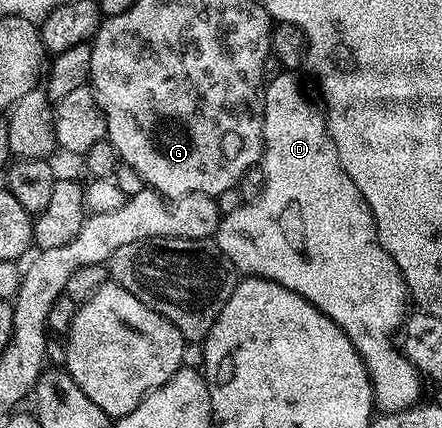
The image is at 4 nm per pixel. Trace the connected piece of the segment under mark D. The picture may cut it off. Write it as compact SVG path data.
M283 72L264 87L264 191L257 202L243 203L236 212L221 217L214 235L215 244L241 275L270 278L298 292L298 296L330 316L330 320L350 336L354 348L363 356L372 377L375 405L384 412L408 410L421 401L422 378L394 347L393 341L390 342L410 306L408 286L378 240L374 216L362 192L358 192L354 180L346 176L338 160L338 148L334 148L328 135L325 115L312 107L296 77L295 73Z

